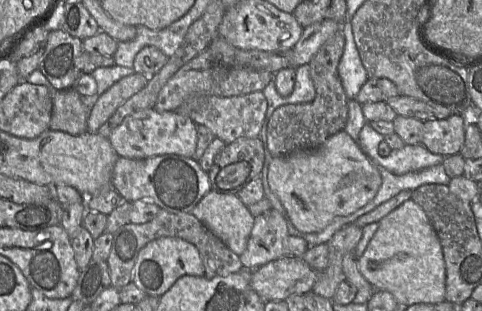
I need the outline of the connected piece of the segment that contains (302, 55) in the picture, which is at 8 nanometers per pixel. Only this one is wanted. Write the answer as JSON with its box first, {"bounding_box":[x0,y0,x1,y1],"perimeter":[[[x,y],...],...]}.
{"bounding_box":[290,19,341,68],"perimeter":[[[326,19],[303,28],[300,39],[292,48],[290,67],[297,68],[309,64],[320,47],[341,31],[341,24],[332,19]]]}

